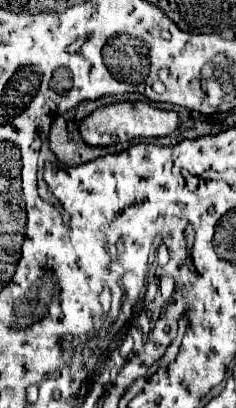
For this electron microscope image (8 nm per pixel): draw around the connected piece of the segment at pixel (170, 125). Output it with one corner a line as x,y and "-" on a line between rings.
115,102
115,104
101,106
89,116
85,116
79,122
79,134
91,146
111,146
111,144
129,142
133,138
169,136
177,128
177,124
179,124
177,112
173,110
159,110
145,102

